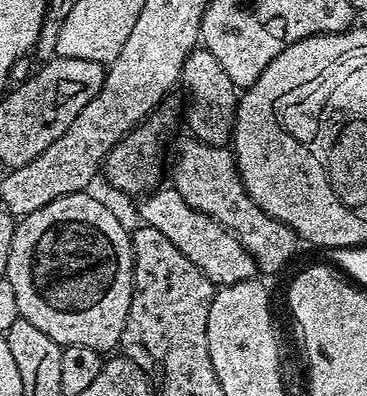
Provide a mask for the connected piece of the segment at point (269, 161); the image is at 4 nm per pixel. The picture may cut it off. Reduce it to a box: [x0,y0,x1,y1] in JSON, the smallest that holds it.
[231,33,346,245]

